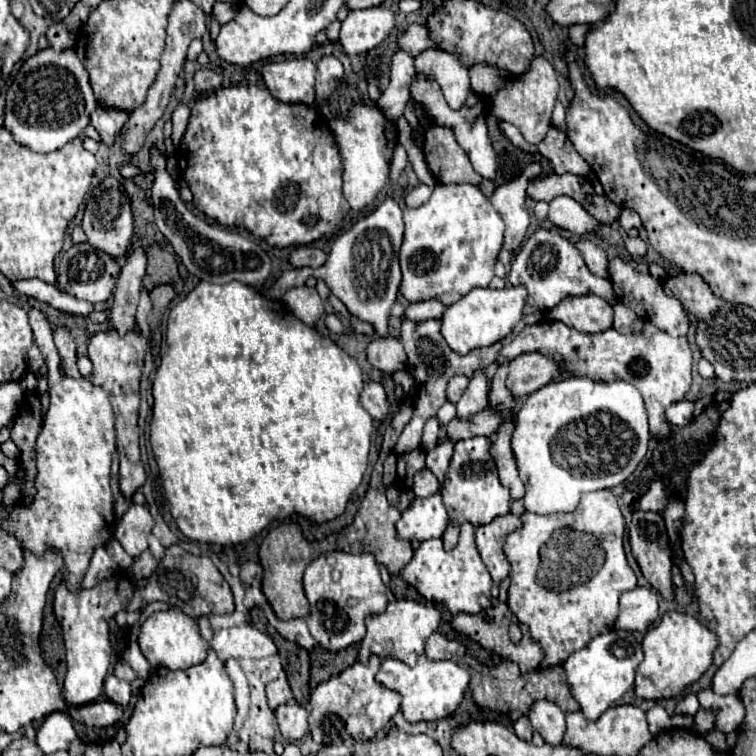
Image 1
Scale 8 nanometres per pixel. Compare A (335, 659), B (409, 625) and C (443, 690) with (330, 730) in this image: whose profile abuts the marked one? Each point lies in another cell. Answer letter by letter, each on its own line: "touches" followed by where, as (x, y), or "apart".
A: touches (334, 675)
B: touches (369, 658)
C: touches (387, 687)

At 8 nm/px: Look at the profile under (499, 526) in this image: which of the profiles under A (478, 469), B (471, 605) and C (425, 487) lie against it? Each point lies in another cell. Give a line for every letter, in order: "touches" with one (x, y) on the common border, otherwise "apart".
A: touches (492, 519)
B: touches (481, 558)
C: apart

